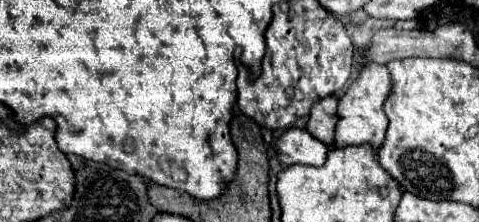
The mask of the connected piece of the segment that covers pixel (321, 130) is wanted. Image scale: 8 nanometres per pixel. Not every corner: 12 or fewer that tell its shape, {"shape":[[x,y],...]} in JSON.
{"shape":[[327,96],[311,106],[307,132],[333,144],[337,100]]}

